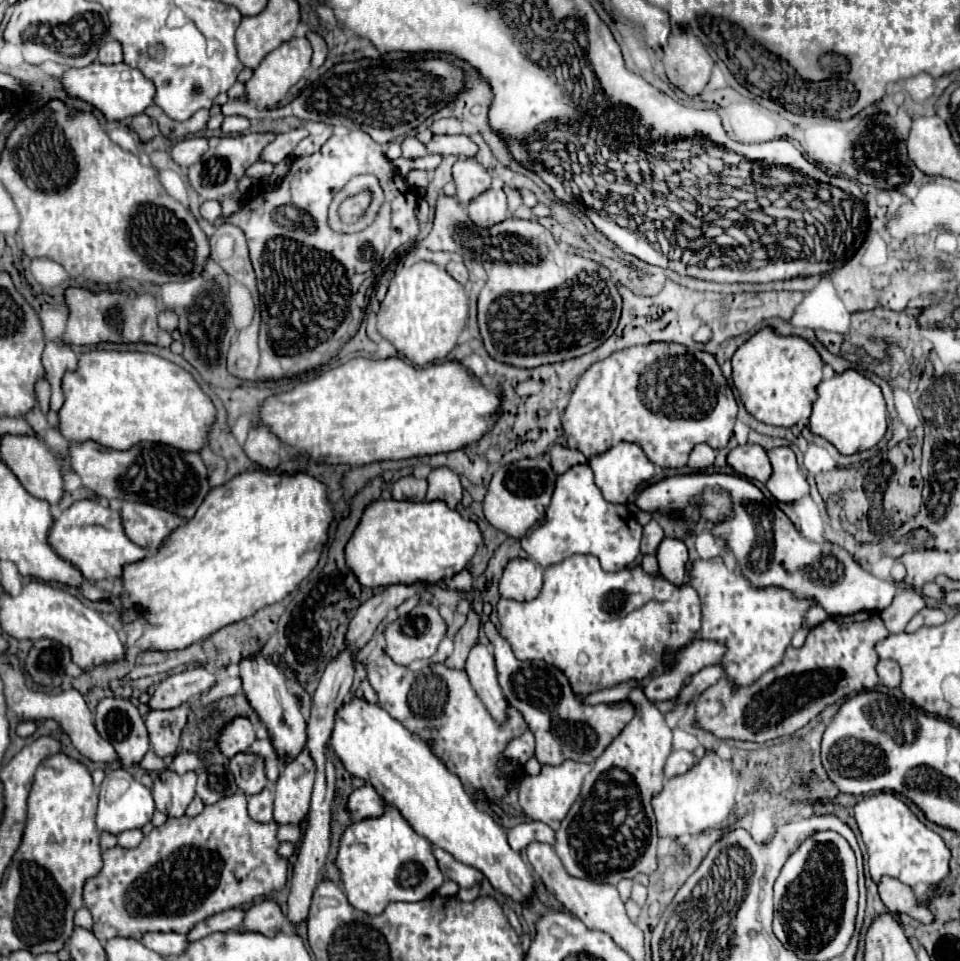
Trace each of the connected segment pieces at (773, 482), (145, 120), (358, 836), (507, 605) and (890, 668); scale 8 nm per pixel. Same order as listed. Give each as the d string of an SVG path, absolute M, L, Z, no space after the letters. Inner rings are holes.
M775 447L769 451L773 475L765 483L771 495L783 503L795 503L809 495L809 483L797 465L797 457L789 447Z
M145 113L135 115L129 127L139 135L139 139L141 139L143 143L145 143L145 141L151 141L153 137L159 135L159 127L157 127L157 123L155 123L151 117L147 117Z
M387 803L379 817L355 821L343 831L335 865L349 903L367 915L381 915L393 901L423 901L445 881L431 843L417 835L403 815Z
M573 555L543 573L541 593L533 601L499 599L499 633L511 645L517 659L543 659L559 667L579 695L589 695L631 679L645 679L663 663L665 653L679 651L695 639L701 627L701 603L691 585L675 587L665 579L643 573L641 567L607 573L593 555Z
M879 661L877 675L879 675L879 681L889 689L899 687L899 683L901 683L901 669L895 661Z

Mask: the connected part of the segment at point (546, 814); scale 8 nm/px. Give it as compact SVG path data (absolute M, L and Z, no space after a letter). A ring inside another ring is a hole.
M565 761L557 767L551 765L543 765L541 773L537 777L523 777L519 781L519 805L523 809L523 813L533 819L533 821L543 821L547 823L551 829L559 829L563 817L567 815L567 811L571 809L571 805L575 803L575 799L579 797L581 791L581 783L587 775L587 771L591 769L591 765L587 763L577 763L577 761Z

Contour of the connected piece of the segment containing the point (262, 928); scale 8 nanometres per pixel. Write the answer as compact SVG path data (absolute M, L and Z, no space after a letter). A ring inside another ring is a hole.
M265 899L251 909L247 909L245 915L245 929L247 931L259 931L263 935L275 935L275 931L285 923L285 915L281 913L279 905L271 899Z

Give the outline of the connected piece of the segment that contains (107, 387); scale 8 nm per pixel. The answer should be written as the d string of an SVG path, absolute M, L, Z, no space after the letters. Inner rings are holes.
M107 349L87 351L79 357L77 369L67 371L63 375L61 389L65 393L65 403L57 411L59 431L71 443L81 443L83 439L95 439L103 447L127 449L131 447L131 443L155 441L155 443L167 443L181 451L199 451L207 443L209 425L215 421L215 407L211 399L199 389L195 379L179 365L161 359L153 353L139 353L139 351L123 353Z

